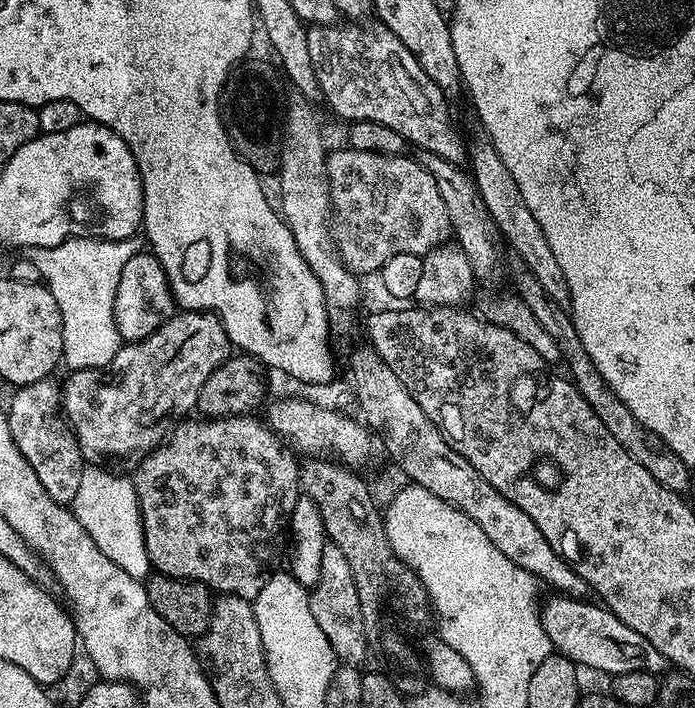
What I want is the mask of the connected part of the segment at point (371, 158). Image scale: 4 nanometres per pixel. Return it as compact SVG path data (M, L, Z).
M351 146L344 148L331 149L328 152L328 181L332 191L332 239L336 252L340 255L340 260L354 273L363 274L363 272L379 273L385 262L393 258L396 254L414 254L425 257L433 248L440 247L449 239L453 231L452 220L448 217L446 202L442 200L442 194L438 192L438 182L429 172L424 169L423 163L419 159L411 160L408 154L389 154L386 152L371 152L370 150L358 150Z

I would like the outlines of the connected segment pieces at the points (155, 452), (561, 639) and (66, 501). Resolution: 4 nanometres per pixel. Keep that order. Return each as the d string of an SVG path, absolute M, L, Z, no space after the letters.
M241 414L238 416L218 416L215 418L193 418L185 419L163 442L156 445L151 452L147 453L139 461L134 475L136 493L140 503L140 517L144 527L144 541L148 557L153 569L159 575L172 576L175 580L185 582L199 582L205 584L209 590L216 594L227 594L237 596L243 600L255 601L256 595L270 582L272 573L277 571L280 560L280 551L286 548L286 533L290 528L294 502L302 494L300 487L301 465L296 464L293 449L280 436L271 430L263 419L255 420L252 414Z
M552 594L545 604L543 601L540 621L559 655L568 656L577 666L585 664L596 672L609 672L612 678L627 672L661 674L669 671L666 657L654 650L654 646L650 646L650 642L646 642L638 630L630 630L630 626L626 626L626 622L619 620L603 603L587 604L586 601L567 594Z
M52 378L39 380L33 384L21 384L15 389L12 401L6 405L8 421L10 422L10 434L14 434L14 442L18 450L30 462L34 468L34 474L38 476L38 482L46 488L46 494L54 498L61 506L71 505L74 494L78 494L82 474L86 467L86 461L80 454L80 447L69 425L58 415L62 408L62 388L59 383L55 384Z

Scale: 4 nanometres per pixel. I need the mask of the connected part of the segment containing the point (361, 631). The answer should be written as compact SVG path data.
M331 542L325 543L322 550L322 574L320 580L308 593L310 614L318 621L322 634L334 650L337 661L348 666L360 666L364 659L369 659L370 649L366 638L366 626L362 622L362 606L358 602L358 586L354 586L354 574L350 574L350 562L346 562L346 554L338 550Z

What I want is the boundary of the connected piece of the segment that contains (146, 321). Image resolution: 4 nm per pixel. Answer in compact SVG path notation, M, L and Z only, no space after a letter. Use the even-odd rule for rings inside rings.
M142 250L122 266L122 278L118 278L118 290L114 294L114 332L121 341L145 340L154 330L161 328L177 311L176 297L164 273L164 268L151 251Z

